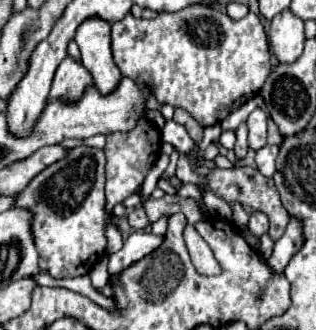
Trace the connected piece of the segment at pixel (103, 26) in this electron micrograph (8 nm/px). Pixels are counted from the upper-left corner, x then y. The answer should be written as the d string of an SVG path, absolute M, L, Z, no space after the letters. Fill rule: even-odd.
M89 18L77 28L75 42L81 50L81 62L93 76L95 88L107 96L123 78L111 52L111 24L101 18Z

